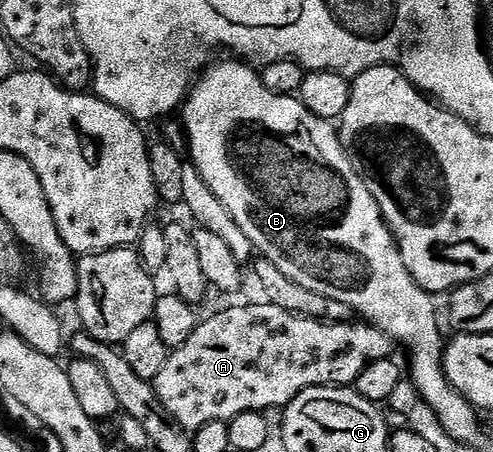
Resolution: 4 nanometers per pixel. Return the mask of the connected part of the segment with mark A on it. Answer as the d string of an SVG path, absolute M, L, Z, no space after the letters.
M267 301L259 302L252 303L249 307L228 307L225 311L210 316L205 323L204 320L197 322L194 333L190 333L190 341L186 341L186 345L175 348L169 354L166 366L162 368L162 373L158 373L158 377L154 381L158 397L162 401L162 405L166 405L166 409L170 409L170 413L178 420L178 425L182 425L186 430L195 433L202 425L210 425L210 421L215 419L227 421L238 417L238 413L246 413L247 411L265 412L273 409L283 409L294 401L294 397L298 397L298 393L302 393L311 387L346 387L355 384L358 373L362 373L362 369L366 369L366 365L370 365L374 361L382 361L393 354L393 340L389 339L388 334L384 331L380 331L367 321L319 323L301 315L286 313L286 309L278 309Z

